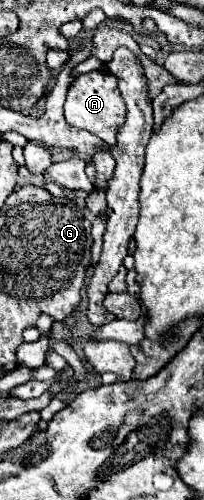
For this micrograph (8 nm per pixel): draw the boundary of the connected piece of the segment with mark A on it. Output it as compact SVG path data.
M94 70L94 72L78 76L76 82L68 90L68 98L64 106L66 106L66 122L70 126L78 130L88 130L100 136L106 144L114 146L118 130L122 122L126 120L126 108L124 108L124 102L118 90L118 80L114 78L114 74Z

